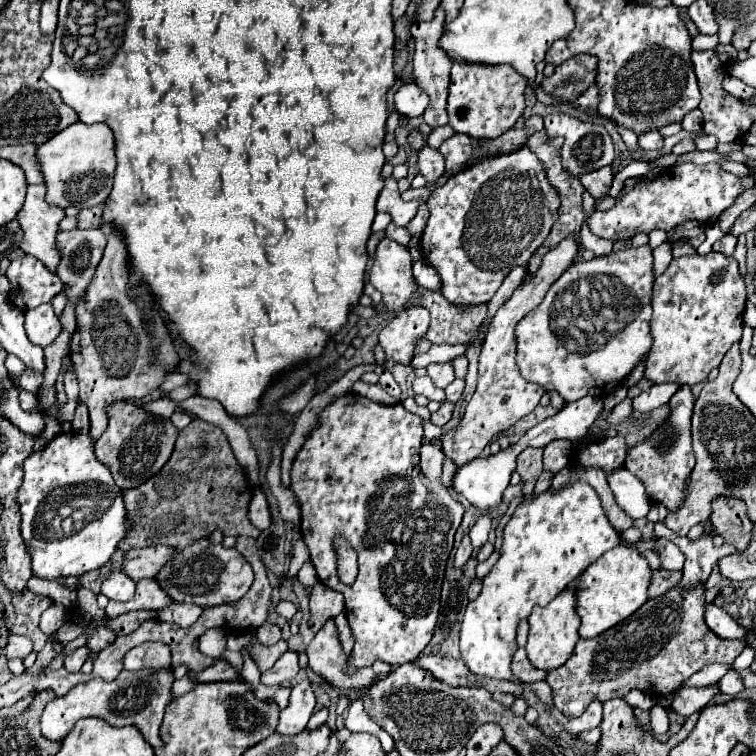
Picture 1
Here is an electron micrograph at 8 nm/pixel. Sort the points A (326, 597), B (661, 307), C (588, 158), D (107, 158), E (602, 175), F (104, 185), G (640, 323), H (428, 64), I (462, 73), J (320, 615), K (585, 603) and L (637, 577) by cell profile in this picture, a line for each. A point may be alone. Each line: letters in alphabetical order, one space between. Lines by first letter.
A J
B
C
D F
E
G
H
I
K L

